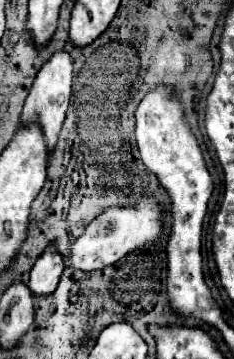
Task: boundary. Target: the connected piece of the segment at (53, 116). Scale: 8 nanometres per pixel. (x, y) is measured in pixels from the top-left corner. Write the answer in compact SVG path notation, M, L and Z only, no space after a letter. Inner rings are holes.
M61 49L61 51L53 53L49 57L49 61L39 69L39 73L37 73L37 77L31 85L31 91L25 99L21 121L23 123L35 123L37 121L43 127L45 141L49 145L49 153L55 147L59 129L61 129L63 119L65 119L65 111L67 111L67 105L69 105L69 95L71 95L71 77L73 77L73 59L67 51Z

